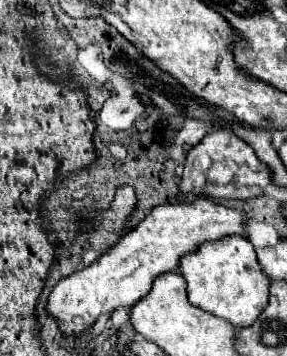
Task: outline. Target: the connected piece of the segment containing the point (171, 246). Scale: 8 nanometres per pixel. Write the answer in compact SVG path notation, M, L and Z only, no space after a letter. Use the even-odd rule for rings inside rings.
M196 199L194 203L158 205L144 221L130 229L92 265L60 279L50 293L48 313L58 319L64 335L80 333L92 327L102 313L112 313L118 307L130 307L146 297L158 275L176 271L180 267L182 255L194 251L204 241L218 241L230 233L246 235L242 213L236 209L216 205L208 199Z

